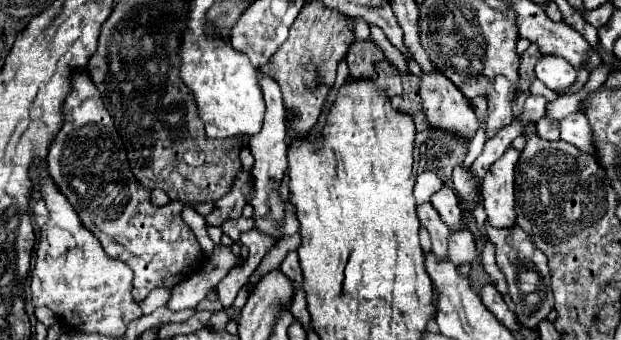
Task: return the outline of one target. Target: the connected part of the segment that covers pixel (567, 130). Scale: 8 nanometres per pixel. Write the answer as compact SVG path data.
M582 111L572 113L570 117L560 121L560 133L562 139L570 145L574 145L576 149L580 149L586 155L594 155L596 157L596 145L594 145L594 135L592 135L592 127L586 119L586 115Z

